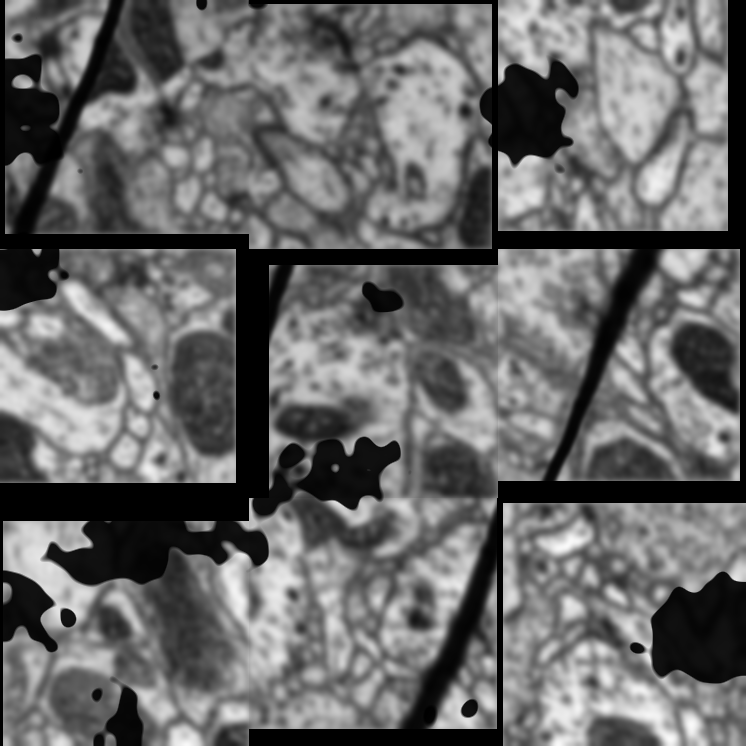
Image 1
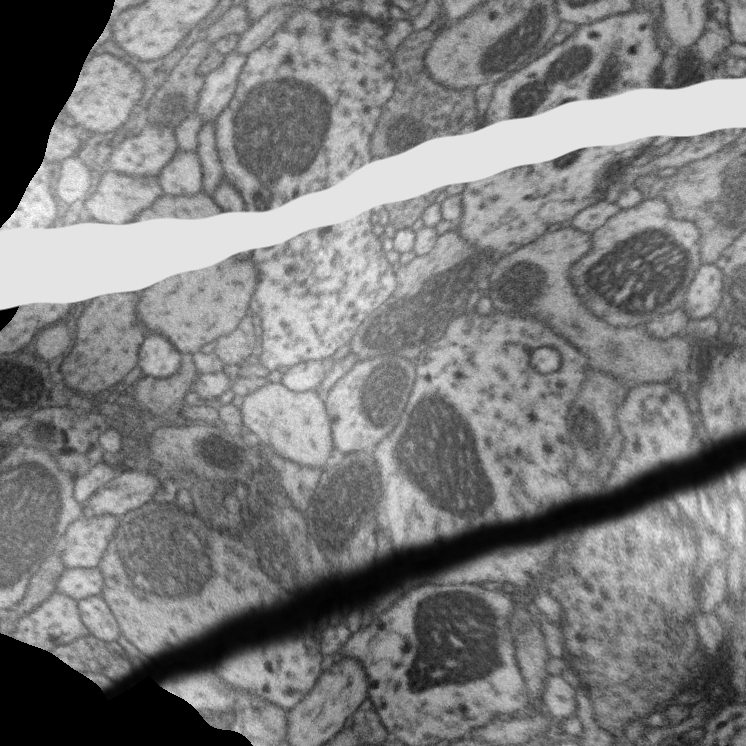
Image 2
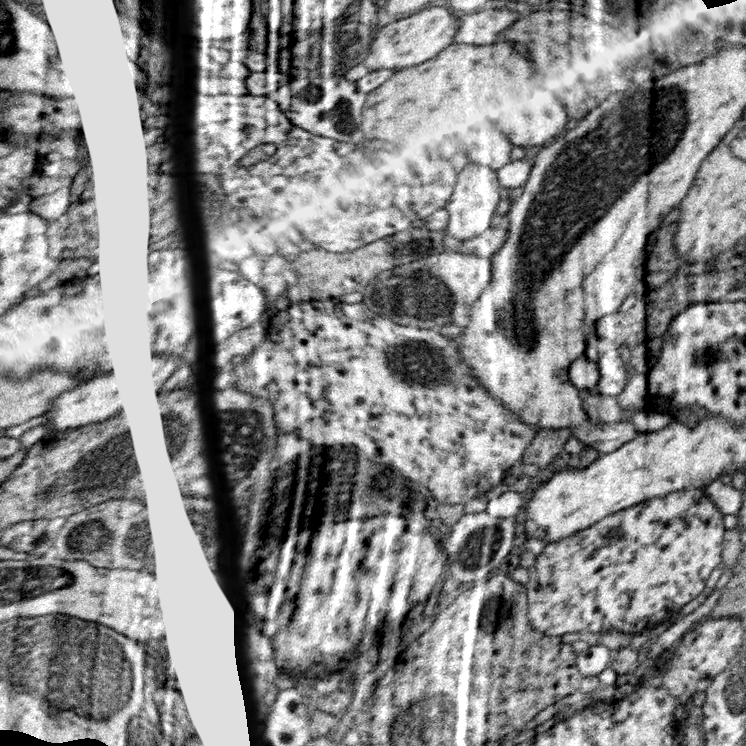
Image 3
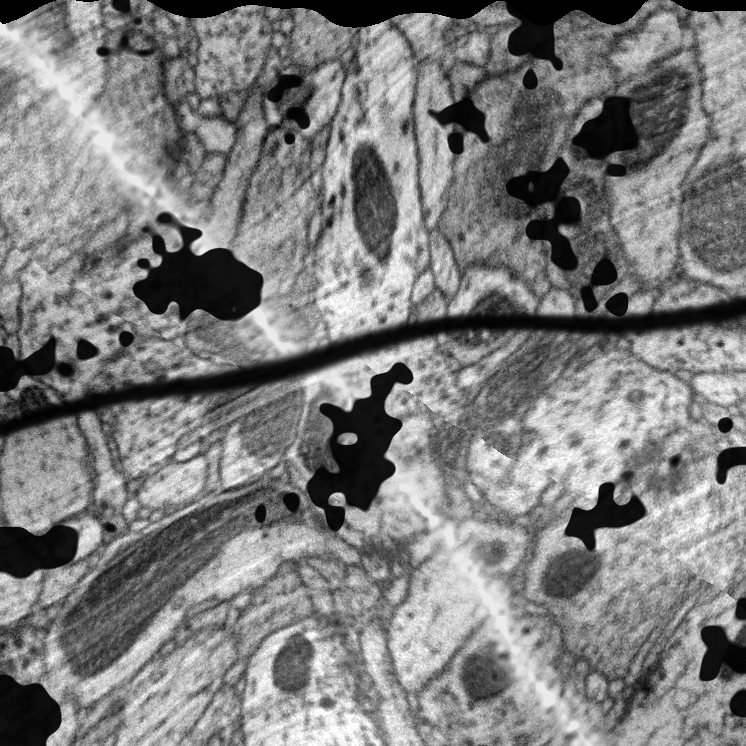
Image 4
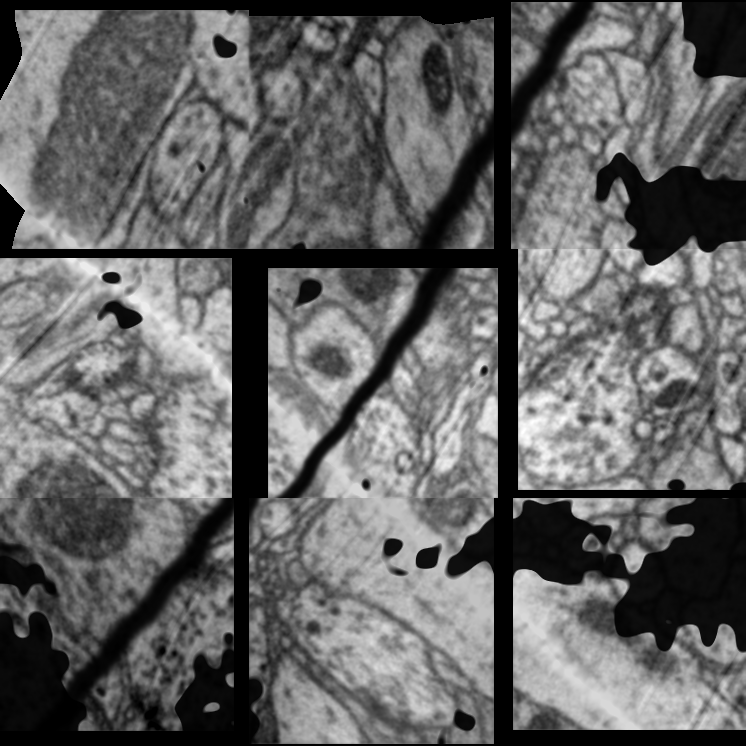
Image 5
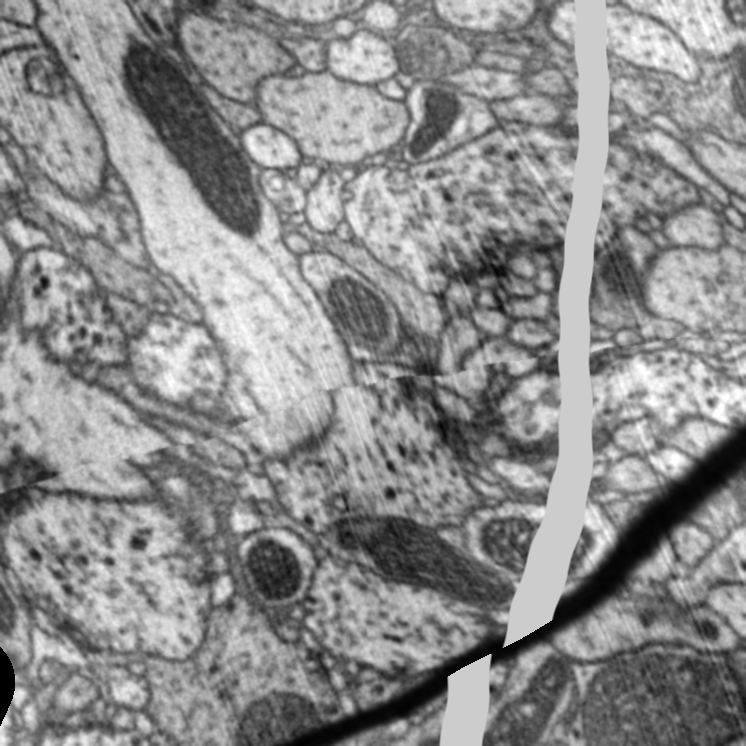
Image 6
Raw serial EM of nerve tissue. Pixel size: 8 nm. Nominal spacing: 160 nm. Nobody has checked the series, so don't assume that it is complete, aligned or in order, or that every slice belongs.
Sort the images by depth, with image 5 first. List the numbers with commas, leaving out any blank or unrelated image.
5, 6, 3, 4, 2, 1

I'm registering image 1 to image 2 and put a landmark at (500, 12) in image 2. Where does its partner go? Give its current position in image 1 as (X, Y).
(186, 28)

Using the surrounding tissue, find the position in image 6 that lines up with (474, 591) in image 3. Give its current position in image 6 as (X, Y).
(263, 605)

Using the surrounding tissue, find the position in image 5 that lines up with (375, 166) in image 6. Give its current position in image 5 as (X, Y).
(644, 451)

